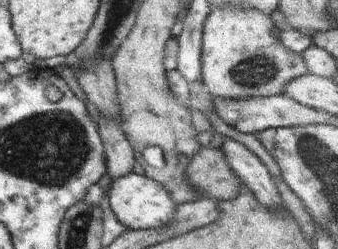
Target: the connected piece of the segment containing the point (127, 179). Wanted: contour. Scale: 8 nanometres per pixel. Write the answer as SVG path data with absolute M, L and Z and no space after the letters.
M131 171L117 179L108 180L106 188L111 211L125 227L134 230L162 230L163 226L170 226L177 205L163 185L145 173L141 175Z

